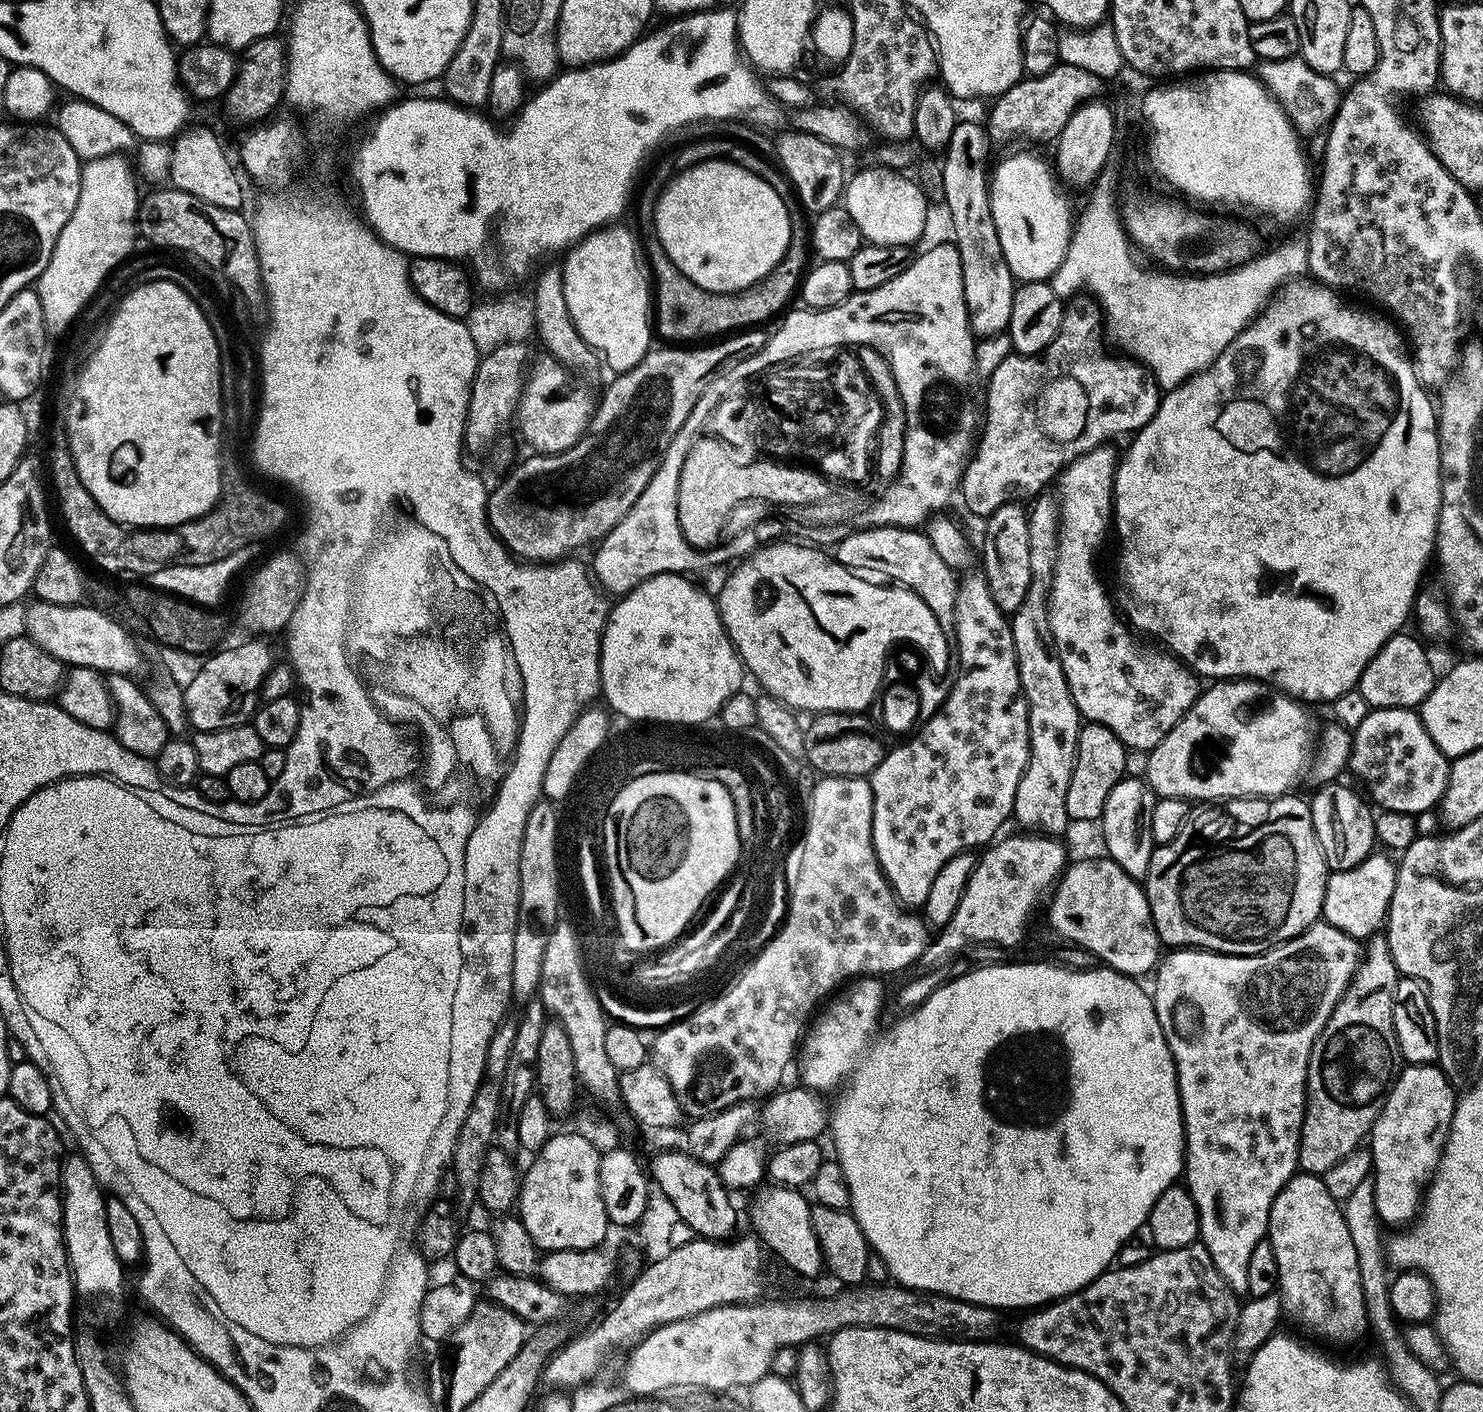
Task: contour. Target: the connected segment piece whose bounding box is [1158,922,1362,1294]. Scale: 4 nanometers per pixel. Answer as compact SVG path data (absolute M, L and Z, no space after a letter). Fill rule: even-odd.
M1327 922L1314 923L1293 940L1286 940L1277 945L1277 948L1270 949L1265 956L1231 956L1228 952L1203 952L1202 949L1196 948L1197 946L1181 946L1169 951L1158 968L1161 986L1168 991L1170 999L1176 1000L1176 1005L1172 1008L1172 1028L1176 1031L1176 1037L1174 1035L1171 1037L1170 1047L1172 1059L1176 1062L1176 1078L1180 1085L1180 1102L1184 1109L1186 1136L1189 1141L1200 1140L1201 1146L1204 1147L1204 1160L1212 1171L1212 1184L1217 1188L1216 1196L1220 1199L1220 1228L1224 1231L1224 1240L1228 1243L1229 1254L1232 1255L1217 1255L1216 1265L1220 1267L1228 1287L1237 1294L1248 1291L1250 1254L1254 1254L1254 1246L1258 1246L1258 1242L1268 1235L1268 1219L1274 1198L1283 1190L1285 1182L1298 1172L1300 1131L1304 1125L1304 1101L1308 1095L1310 1050L1318 1034L1326 1026L1332 1007L1339 1002L1344 991L1348 989L1348 983L1356 975L1358 961L1362 956L1362 948L1357 937L1348 936Z

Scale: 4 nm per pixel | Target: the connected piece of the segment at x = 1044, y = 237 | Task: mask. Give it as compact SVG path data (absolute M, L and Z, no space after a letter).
M1016 152L990 172L988 190L1002 254L1015 279L1051 281L1072 241L1074 212L1054 171L1036 152Z

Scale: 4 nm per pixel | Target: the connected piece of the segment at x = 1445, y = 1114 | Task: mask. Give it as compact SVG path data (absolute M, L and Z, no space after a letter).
M1435 1063L1431 1064L1408 1064L1404 1069L1399 1069L1398 1075L1392 1081L1392 1087L1386 1093L1384 1101L1384 1109L1380 1112L1380 1119L1377 1120L1374 1131L1370 1136L1370 1144L1372 1140L1372 1160L1376 1163L1375 1176L1375 1193L1376 1199L1379 1201L1379 1218L1381 1221L1387 1222L1389 1220L1392 1224L1400 1224L1396 1226L1404 1226L1407 1220L1415 1221L1418 1213L1422 1208L1422 1201L1426 1195L1426 1185L1431 1181L1432 1177L1436 1175L1436 1168L1440 1164L1440 1155L1444 1153L1444 1143L1448 1141L1448 1131L1452 1129L1452 1119L1456 1113L1457 1097L1452 1096L1453 1081L1444 1073L1444 1069L1437 1066Z

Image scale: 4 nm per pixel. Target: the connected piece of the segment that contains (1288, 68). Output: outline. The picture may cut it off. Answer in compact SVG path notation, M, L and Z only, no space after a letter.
M1299 56L1280 61L1263 61L1258 71L1258 78L1284 108L1297 132L1302 136L1323 131L1336 116L1343 100L1342 88L1336 84L1335 77L1322 75Z

